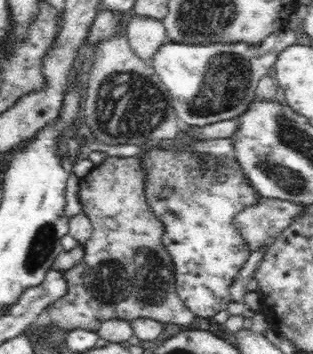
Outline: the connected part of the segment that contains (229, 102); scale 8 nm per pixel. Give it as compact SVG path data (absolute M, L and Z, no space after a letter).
M283 28L281 31L270 34L263 42L256 45L249 43L177 43L167 41L150 58L149 63L158 74L172 100L172 107L182 124L191 126L207 126L220 120L238 118L245 107L253 102L258 83L267 74L270 74L277 60L277 54L285 48L295 44L295 30Z

